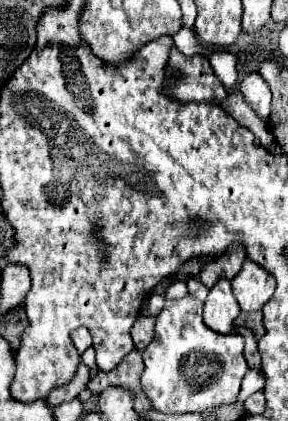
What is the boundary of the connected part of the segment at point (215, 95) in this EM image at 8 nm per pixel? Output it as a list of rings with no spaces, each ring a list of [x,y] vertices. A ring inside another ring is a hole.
[[[176,47],[170,51],[168,71],[178,71],[182,77],[172,87],[166,87],[166,95],[188,103],[188,101],[206,101],[220,105],[228,95],[220,79],[214,75],[210,61],[202,55],[186,57]]]

